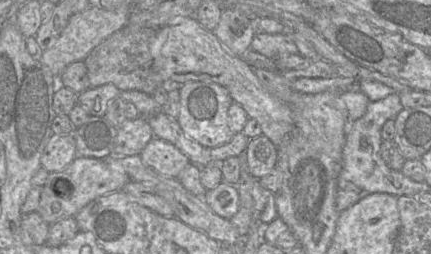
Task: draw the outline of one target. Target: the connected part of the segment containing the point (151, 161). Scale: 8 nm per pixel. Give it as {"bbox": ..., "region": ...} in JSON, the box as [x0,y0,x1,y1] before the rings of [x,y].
{"bbox":[140,137,190,179],"region":[[[156,137],[147,143],[140,157],[144,165],[156,173],[175,179],[190,164],[188,157],[177,147]]]}

